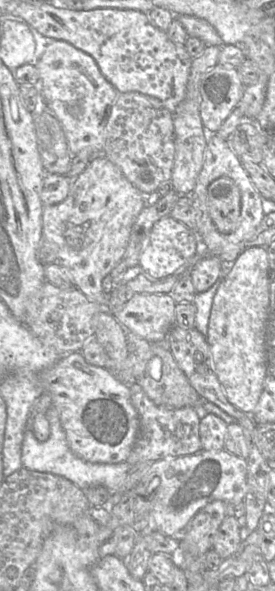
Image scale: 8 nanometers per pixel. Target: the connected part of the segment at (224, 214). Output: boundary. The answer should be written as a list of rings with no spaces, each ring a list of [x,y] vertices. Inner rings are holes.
[[[219,177],[207,188],[207,208],[216,229],[229,234],[237,228],[241,200],[237,185],[228,177]]]

